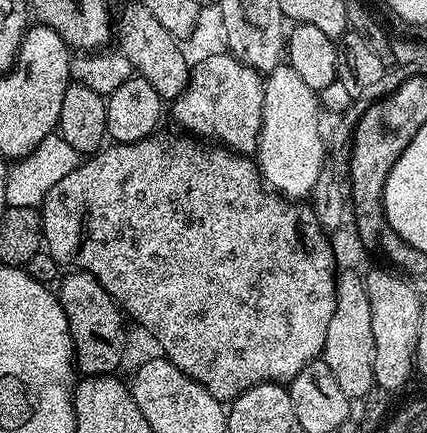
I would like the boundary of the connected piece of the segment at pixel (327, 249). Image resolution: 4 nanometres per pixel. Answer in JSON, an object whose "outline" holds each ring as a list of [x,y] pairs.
{"outline":[[[154,134],[148,140],[134,144],[110,143],[82,159],[67,178],[55,182],[45,201],[39,205],[44,251],[49,252],[59,266],[72,265],[74,269],[91,273],[103,290],[111,294],[122,313],[153,335],[154,342],[161,347],[160,355],[179,366],[183,374],[206,388],[216,400],[232,402],[239,394],[251,390],[251,386],[260,384],[288,385],[303,366],[318,359],[325,351],[331,314],[335,314],[339,275],[330,237],[324,236],[323,225],[308,203],[290,202],[266,187],[258,165],[248,155],[197,138],[180,140],[177,136],[161,135]]]}

